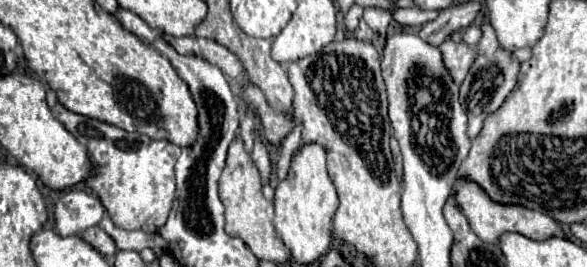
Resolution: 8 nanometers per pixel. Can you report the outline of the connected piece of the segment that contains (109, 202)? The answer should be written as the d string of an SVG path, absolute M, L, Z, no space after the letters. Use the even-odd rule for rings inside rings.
M60 103L52 107L52 115L88 147L96 175L88 179L88 187L100 197L114 225L120 229L140 229L144 233L158 233L172 209L176 181L174 163L180 157L180 147L168 139L154 141L144 133L128 133L120 127L108 125L64 109Z

